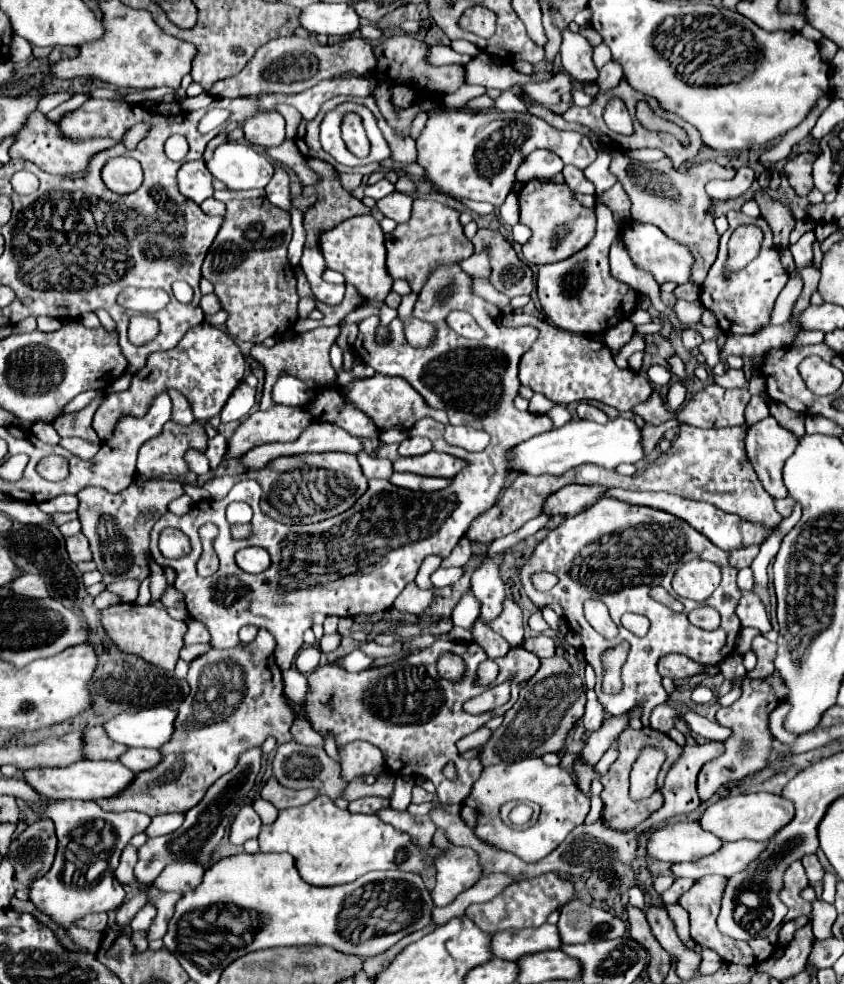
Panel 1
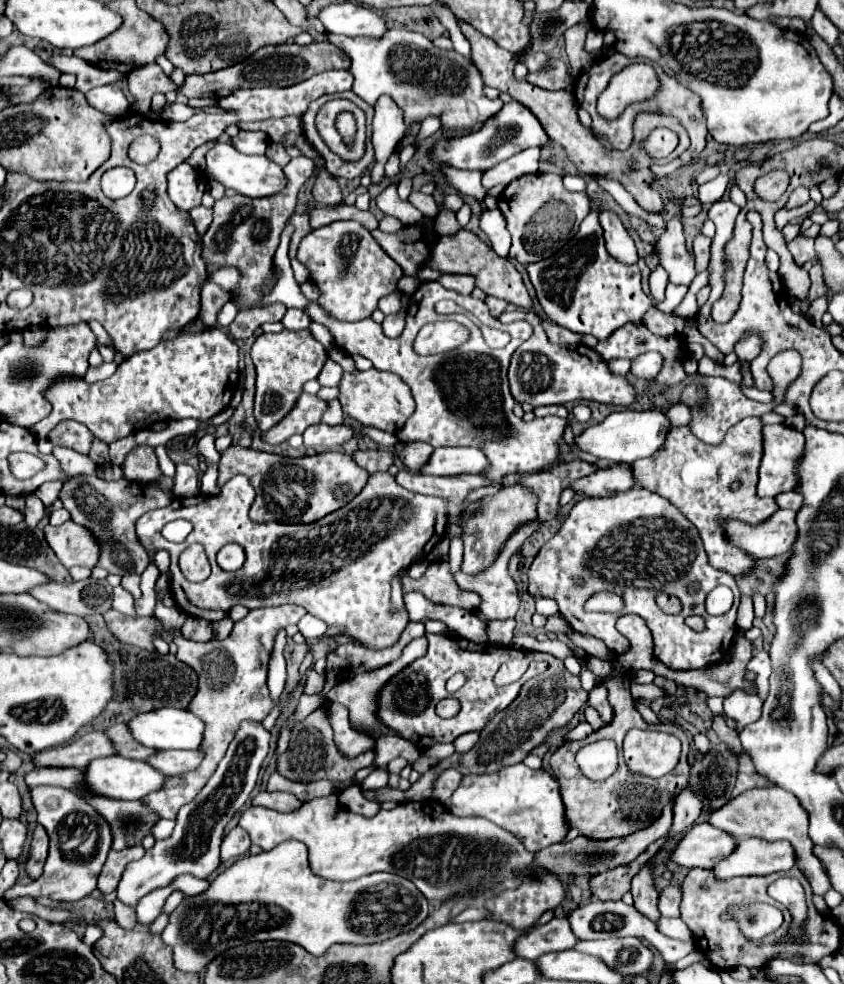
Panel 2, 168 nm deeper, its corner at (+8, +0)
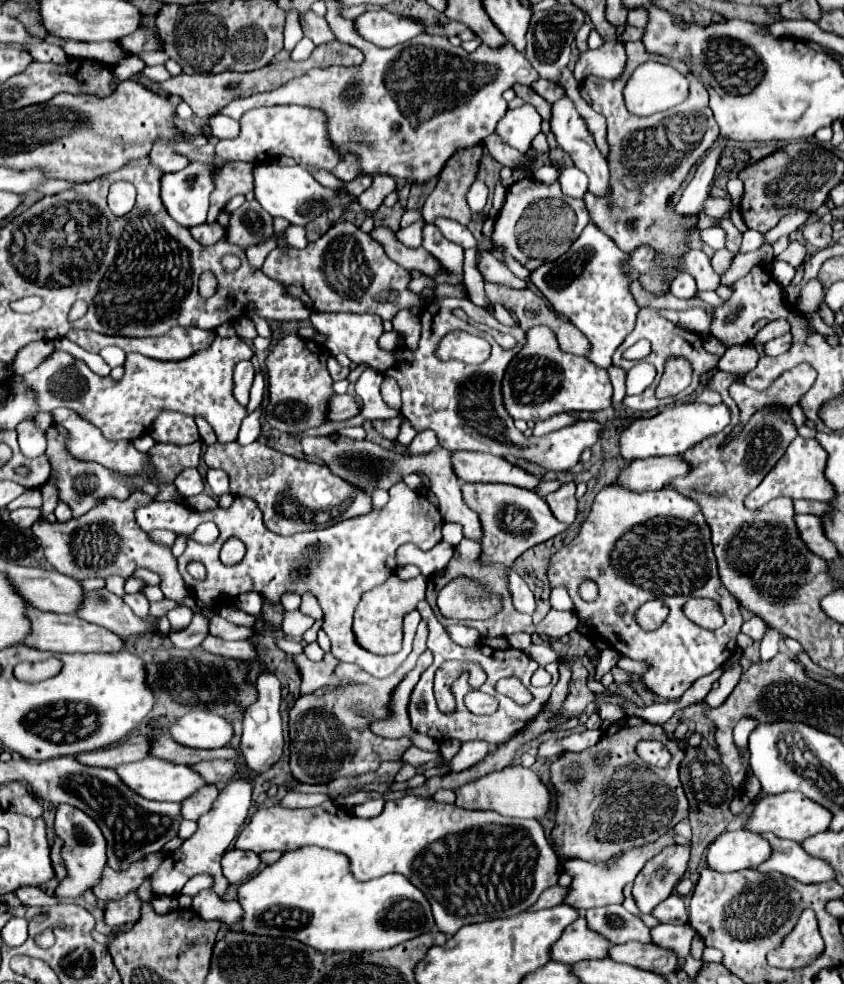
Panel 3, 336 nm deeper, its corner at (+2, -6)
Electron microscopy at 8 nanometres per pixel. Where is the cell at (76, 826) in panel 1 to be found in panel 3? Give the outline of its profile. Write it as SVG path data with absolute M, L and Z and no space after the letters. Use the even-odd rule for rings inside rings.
M59 805L57 807L57 817L55 817L55 833L57 837L61 837L65 841L63 847L63 859L65 859L65 867L69 871L69 875L59 883L59 887L55 889L55 895L61 899L75 899L79 895L83 895L85 889L91 889L99 877L101 871L107 863L107 855L105 855L105 837L101 833L101 829L97 827L97 823L85 815L83 811L79 811L77 807L71 805Z

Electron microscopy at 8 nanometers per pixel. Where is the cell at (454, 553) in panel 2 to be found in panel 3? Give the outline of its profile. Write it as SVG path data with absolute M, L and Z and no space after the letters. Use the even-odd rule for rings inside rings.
M445 523L443 525L443 541L447 541L449 545L457 545L463 539L463 531L459 523Z

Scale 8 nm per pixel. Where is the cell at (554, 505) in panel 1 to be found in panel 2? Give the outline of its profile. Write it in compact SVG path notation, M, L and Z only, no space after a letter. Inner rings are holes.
M627 463L611 465L593 475L581 477L577 479L577 483L569 485L569 489L573 489L575 495L585 495L585 497L611 497L631 487L633 487L633 477Z

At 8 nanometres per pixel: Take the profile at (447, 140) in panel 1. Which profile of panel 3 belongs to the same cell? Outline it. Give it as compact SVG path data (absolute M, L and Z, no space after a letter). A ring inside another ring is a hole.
M521 105L505 113L497 125L497 133L515 149L525 153L533 137L541 131L541 117L531 105Z

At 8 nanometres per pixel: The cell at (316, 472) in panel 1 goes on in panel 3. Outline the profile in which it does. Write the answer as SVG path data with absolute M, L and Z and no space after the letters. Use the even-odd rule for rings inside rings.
M259 441L247 447L239 443L215 443L207 447L205 463L227 471L231 477L231 493L235 497L251 497L265 515L265 525L279 535L327 529L339 521L361 517L371 511L371 497L341 477L335 477L325 465L295 459Z

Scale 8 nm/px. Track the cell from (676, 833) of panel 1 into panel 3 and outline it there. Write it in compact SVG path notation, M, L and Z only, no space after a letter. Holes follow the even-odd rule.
M747 829L725 831L709 845L707 851L709 867L723 873L759 867L767 857L771 857L769 841Z

